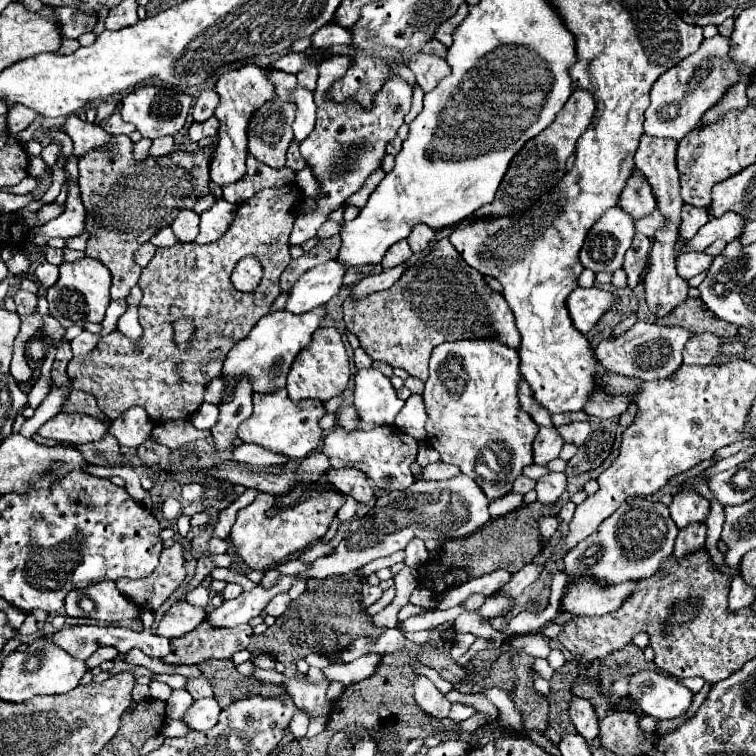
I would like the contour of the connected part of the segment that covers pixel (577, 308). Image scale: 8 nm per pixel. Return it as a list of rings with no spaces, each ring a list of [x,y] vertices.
[[[577,288],[569,296],[569,314],[573,318],[573,324],[577,330],[587,334],[603,314],[607,314],[615,304],[619,302],[619,296],[613,292],[601,290],[601,288]]]

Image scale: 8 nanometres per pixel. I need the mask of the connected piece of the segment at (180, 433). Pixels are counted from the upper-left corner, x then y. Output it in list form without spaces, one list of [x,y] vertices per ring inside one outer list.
[[[181,420],[181,422],[167,422],[167,424],[159,424],[153,430],[155,438],[159,438],[157,442],[167,442],[167,448],[175,450],[175,448],[183,448],[189,442],[195,442],[199,438],[211,436],[209,430],[199,430],[195,428],[189,420]]]

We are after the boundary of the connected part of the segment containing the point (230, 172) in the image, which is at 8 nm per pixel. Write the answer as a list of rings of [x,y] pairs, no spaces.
[[[249,64],[247,68],[241,70],[233,70],[233,72],[225,72],[217,78],[215,84],[217,94],[221,96],[221,102],[215,110],[215,116],[221,122],[219,128],[219,142],[217,142],[217,150],[215,156],[211,160],[211,180],[219,186],[225,184],[233,184],[239,182],[245,176],[245,158],[247,158],[247,122],[251,118],[251,114],[269,98],[273,98],[273,86],[265,74],[265,70],[261,70],[255,64]]]

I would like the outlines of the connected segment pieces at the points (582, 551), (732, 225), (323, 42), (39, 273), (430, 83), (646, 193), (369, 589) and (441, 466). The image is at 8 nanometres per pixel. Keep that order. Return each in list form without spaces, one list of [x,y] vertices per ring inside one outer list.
[[[631,498],[615,514],[599,524],[599,528],[581,540],[565,556],[567,582],[591,578],[599,584],[619,584],[625,580],[651,578],[661,570],[663,560],[673,552],[673,542],[679,528],[669,516],[669,508],[649,498]]]
[[[725,212],[719,218],[711,218],[705,226],[701,226],[701,230],[685,244],[685,250],[703,250],[705,246],[713,244],[715,240],[725,240],[731,242],[737,236],[743,234],[743,226],[745,226],[745,216],[737,214],[737,212]]]
[[[331,22],[329,26],[323,26],[321,30],[317,30],[311,36],[311,42],[313,42],[313,48],[327,48],[333,44],[353,44],[353,32],[349,34],[349,30],[343,30],[341,26]]]
[[[43,262],[35,268],[35,280],[45,288],[53,286],[57,282],[57,278],[59,278],[59,268],[57,266],[51,266],[51,264]]]
[[[415,54],[415,60],[408,63],[408,67],[413,70],[419,86],[423,92],[431,92],[445,76],[451,74],[451,66],[435,54]]]
[[[635,170],[619,198],[619,206],[625,208],[625,212],[629,212],[635,220],[649,216],[657,206],[651,186],[647,182],[641,182],[641,178],[645,178],[645,176],[639,170]]]
[[[363,584],[363,592],[361,592],[361,596],[363,596],[363,606],[371,606],[373,602],[377,602],[379,598],[381,598],[381,594],[383,594],[383,590],[379,588],[379,586],[371,586],[371,584]]]
[[[435,462],[427,468],[423,468],[423,480],[447,480],[453,476],[461,476],[461,470],[453,464],[445,464],[445,462]]]

